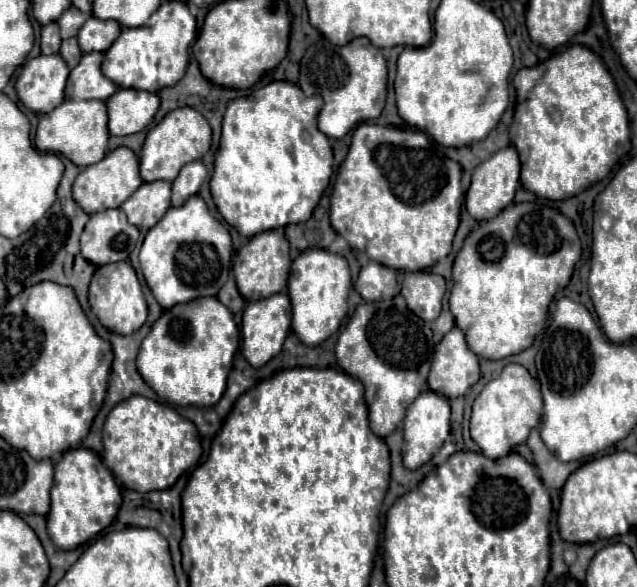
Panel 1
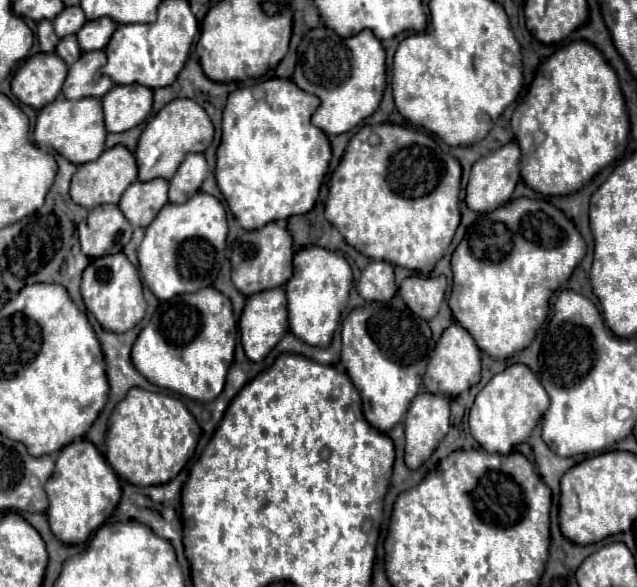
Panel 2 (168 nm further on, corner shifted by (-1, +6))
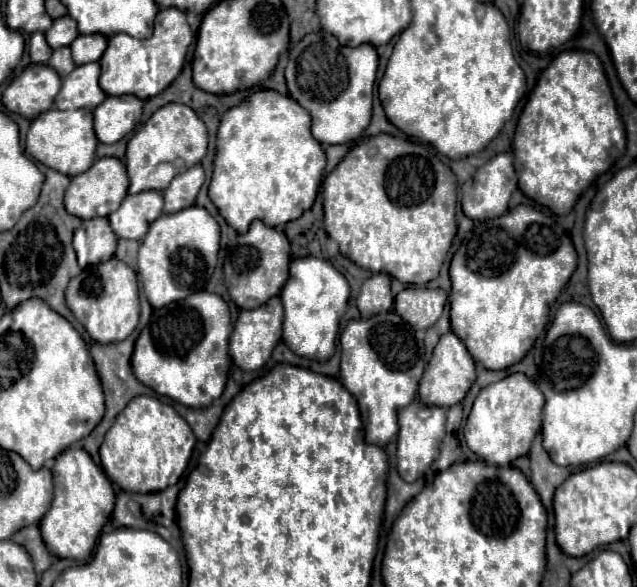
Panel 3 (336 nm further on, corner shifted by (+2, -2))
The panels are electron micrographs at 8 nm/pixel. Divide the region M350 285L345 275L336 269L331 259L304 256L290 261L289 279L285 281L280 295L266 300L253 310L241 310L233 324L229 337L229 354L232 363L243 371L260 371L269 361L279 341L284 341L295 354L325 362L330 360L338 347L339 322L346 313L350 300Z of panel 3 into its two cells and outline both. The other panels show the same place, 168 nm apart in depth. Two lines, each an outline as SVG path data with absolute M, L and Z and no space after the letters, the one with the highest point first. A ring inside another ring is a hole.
M304 256L290 261L289 279L280 292L284 308L282 341L295 354L325 362L338 347L339 322L350 300L350 285L331 259Z
M279 296L266 300L259 308L241 310L229 337L229 354L232 363L243 371L262 370L277 343L282 341L283 318L284 308Z

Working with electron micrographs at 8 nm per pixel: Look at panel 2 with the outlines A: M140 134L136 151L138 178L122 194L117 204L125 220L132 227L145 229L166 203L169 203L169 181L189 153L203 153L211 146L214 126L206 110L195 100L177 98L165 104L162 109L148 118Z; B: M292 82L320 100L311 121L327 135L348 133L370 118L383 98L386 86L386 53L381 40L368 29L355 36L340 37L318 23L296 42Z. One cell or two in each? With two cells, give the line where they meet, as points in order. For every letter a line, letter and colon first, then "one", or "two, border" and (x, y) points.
A: two, border (137, 181), (148, 181), (156, 177), (163, 177), (168, 181)
B: one

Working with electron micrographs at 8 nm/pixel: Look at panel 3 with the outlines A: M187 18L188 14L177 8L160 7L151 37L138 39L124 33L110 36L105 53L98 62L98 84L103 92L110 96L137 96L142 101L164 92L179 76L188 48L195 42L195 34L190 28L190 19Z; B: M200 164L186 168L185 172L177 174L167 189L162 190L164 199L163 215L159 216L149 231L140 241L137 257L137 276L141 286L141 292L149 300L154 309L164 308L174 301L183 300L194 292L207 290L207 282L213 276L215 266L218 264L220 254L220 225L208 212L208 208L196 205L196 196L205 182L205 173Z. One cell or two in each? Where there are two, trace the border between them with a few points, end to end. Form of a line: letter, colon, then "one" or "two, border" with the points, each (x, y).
A: one
B: two, border (195, 205), (179, 211), (164, 214)

